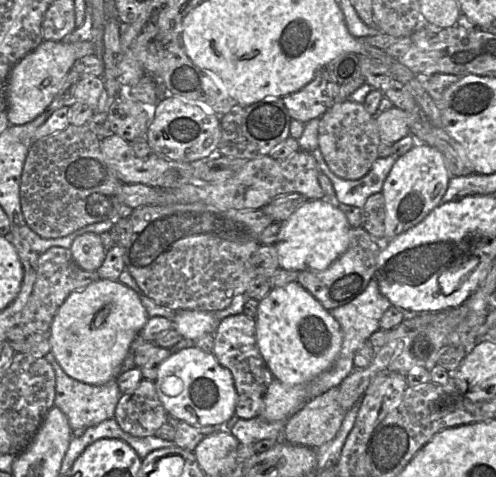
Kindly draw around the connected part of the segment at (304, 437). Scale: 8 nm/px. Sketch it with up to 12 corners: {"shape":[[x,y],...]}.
{"shape":[[339,387],[308,401],[285,423],[285,440],[318,448],[346,411]]}

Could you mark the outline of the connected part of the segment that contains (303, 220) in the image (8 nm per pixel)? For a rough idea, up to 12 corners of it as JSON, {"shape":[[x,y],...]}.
{"shape":[[309,200],[280,223],[282,269],[323,271],[352,227],[331,200]]}

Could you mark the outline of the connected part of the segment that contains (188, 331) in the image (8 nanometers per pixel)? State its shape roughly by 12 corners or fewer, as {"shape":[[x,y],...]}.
{"shape":[[176,310],[173,329],[187,340],[214,334],[214,312]]}

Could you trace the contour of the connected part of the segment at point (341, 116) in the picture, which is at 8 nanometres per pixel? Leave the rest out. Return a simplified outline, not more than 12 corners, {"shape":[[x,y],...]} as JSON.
{"shape":[[350,99],[320,118],[323,158],[358,180],[379,158],[375,115]]}

